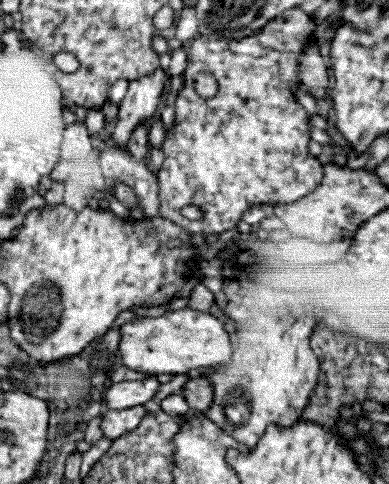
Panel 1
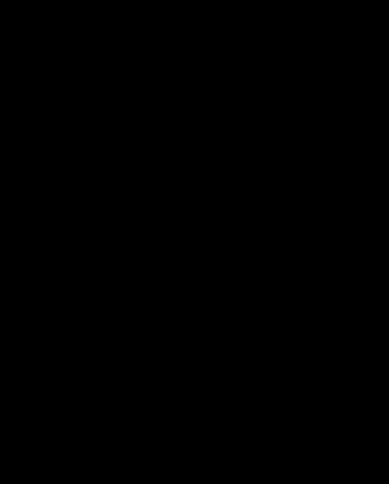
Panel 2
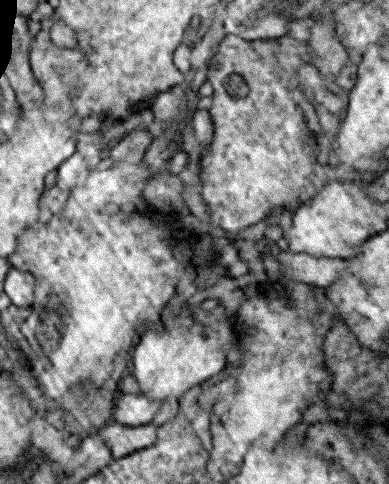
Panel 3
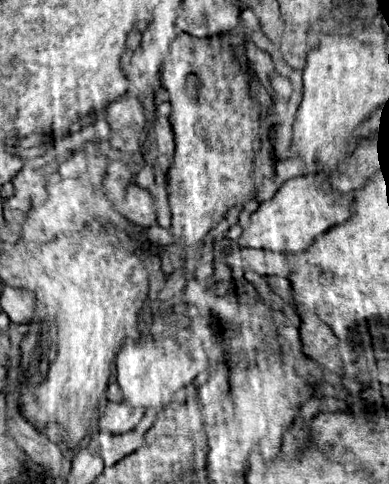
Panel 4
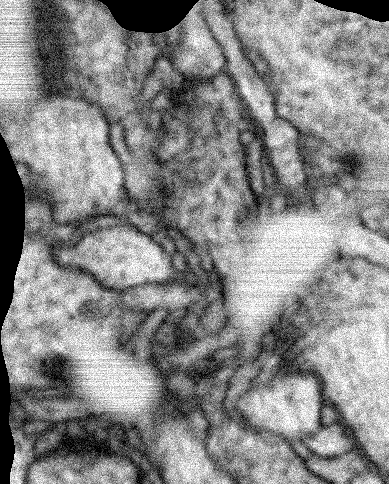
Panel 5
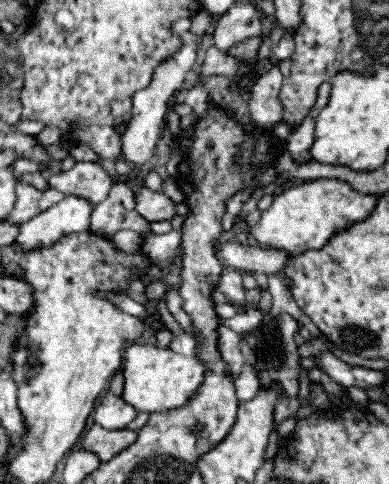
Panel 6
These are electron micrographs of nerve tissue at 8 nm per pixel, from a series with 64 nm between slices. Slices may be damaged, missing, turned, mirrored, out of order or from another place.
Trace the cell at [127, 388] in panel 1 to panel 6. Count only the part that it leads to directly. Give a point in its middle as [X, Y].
[112, 413]

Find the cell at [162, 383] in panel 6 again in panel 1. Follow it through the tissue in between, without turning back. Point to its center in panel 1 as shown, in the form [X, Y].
[172, 343]

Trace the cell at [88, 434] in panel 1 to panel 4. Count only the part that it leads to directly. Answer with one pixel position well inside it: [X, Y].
[85, 468]

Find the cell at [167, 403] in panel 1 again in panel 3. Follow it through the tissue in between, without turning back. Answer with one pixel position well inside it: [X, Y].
[191, 398]

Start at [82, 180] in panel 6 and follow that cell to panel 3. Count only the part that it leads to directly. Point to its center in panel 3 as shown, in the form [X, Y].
[130, 149]

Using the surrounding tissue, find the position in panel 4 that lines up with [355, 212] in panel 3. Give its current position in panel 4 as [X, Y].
[319, 204]

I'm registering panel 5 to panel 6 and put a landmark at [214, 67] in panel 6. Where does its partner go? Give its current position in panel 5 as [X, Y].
[224, 95]

